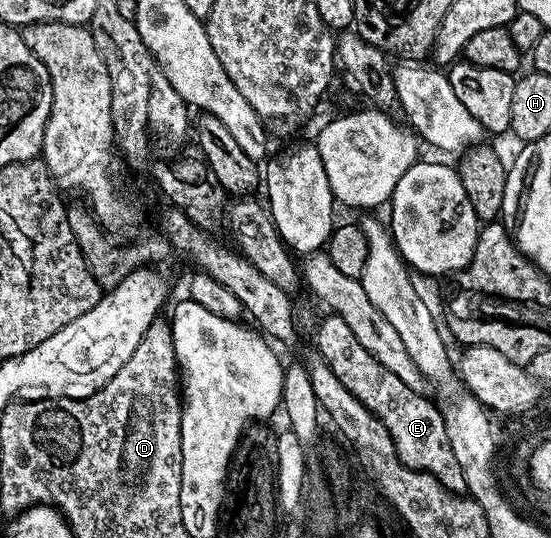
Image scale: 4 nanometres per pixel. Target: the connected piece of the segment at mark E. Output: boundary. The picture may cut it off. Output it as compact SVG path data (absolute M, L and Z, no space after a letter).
M333 313L326 316L327 319L318 327L313 346L322 354L324 361L328 361L332 373L340 377L340 385L344 385L344 389L348 389L348 393L352 393L352 397L356 397L356 401L366 406L377 419L384 421L384 429L388 429L400 461L412 469L436 477L436 481L440 481L440 485L449 491L465 492L464 472L448 443L443 412L429 403L425 394L410 389L364 349L340 316Z

